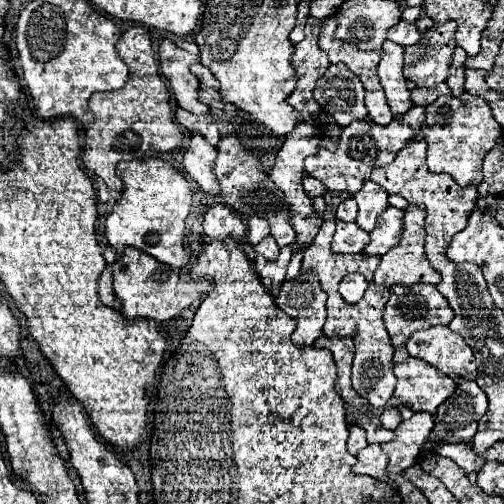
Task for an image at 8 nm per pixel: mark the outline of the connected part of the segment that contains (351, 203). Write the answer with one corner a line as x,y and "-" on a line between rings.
345,199
335,211
335,219
341,219
341,221
355,221
355,217
357,217
355,199

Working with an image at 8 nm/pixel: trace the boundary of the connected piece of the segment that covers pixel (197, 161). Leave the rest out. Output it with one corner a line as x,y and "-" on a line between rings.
191,135
189,149
183,155
183,167
187,175
199,183
209,195
219,195
219,181
213,175
215,147
211,147
201,135

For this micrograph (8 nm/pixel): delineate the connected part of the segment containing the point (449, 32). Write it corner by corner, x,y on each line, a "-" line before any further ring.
455,21
435,23
427,31
427,45
421,47
421,53
419,43
415,43
413,47
405,47
405,79
415,83
417,87
433,87
445,81
449,75
451,51
457,47
455,31

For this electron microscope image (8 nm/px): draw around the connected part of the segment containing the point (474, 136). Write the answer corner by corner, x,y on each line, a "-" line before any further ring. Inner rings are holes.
463,93
459,97
437,99
425,111
427,119
421,131
427,141
427,169
451,175
459,187
479,185
483,181
483,159
503,133
499,123
495,123
487,101
483,97

